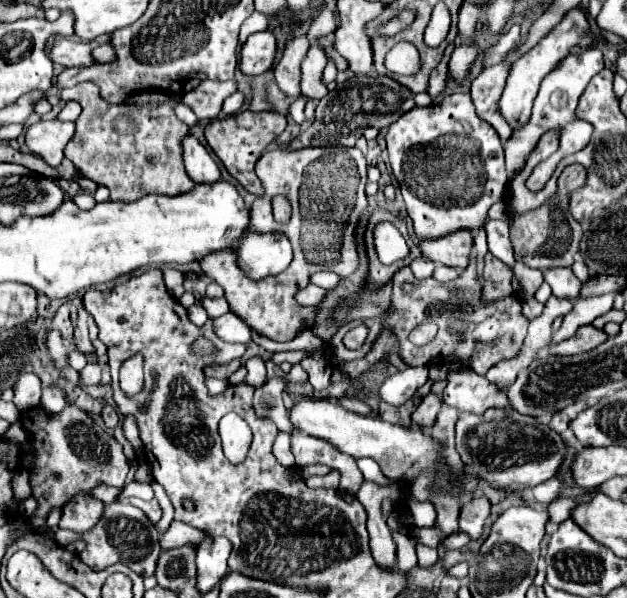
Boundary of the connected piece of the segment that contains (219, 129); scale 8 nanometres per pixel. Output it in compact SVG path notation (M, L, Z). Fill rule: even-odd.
M244 110L220 120L212 120L204 128L204 136L208 146L214 150L214 154L222 160L226 170L252 194L262 196L262 184L258 176L254 174L254 164L258 162L260 154L278 138L278 134L286 128L286 116L278 112L252 112Z

